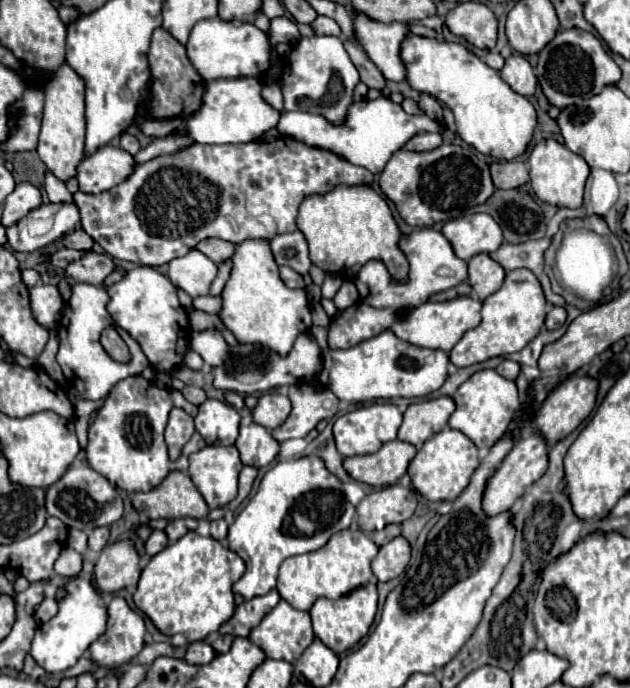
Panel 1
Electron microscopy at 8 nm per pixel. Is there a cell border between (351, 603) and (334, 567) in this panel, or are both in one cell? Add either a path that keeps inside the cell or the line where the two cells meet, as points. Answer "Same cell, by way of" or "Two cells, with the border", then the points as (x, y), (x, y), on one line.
Two cells, with the border (309, 611), (318, 598), (324, 597), (337, 600), (352, 592), (352, 590), (374, 580)

